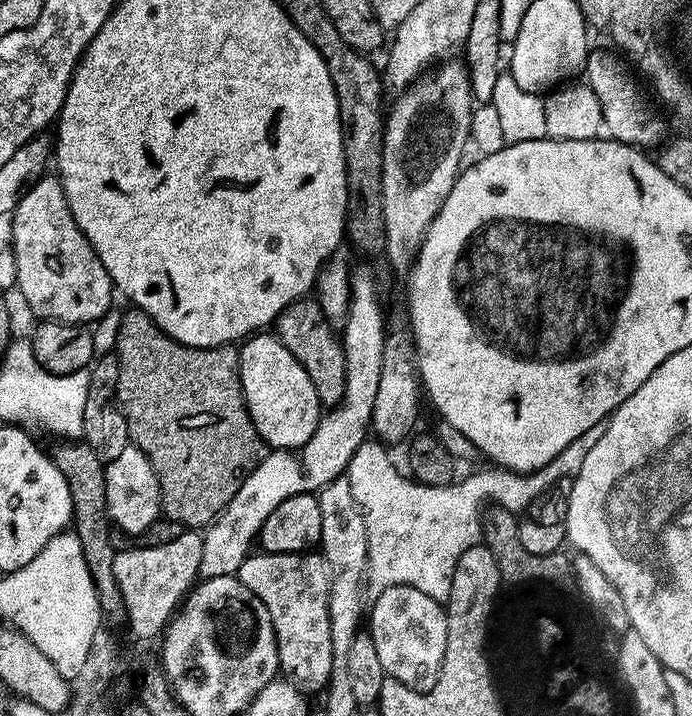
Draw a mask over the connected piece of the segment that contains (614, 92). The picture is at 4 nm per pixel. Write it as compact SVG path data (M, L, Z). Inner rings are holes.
M610 50L589 52L586 83L594 90L594 94L598 94L604 119L603 131L611 139L641 150L649 150L648 148L663 142L664 135L668 132L667 122L660 117L659 110L644 97L644 92L640 89L641 81L634 75L633 69L616 57L615 52Z

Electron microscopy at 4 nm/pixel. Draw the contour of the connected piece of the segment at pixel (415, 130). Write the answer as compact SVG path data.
M448 58L437 63L424 73L419 80L409 84L400 93L401 96L387 109L384 122L384 153L382 153L382 174L380 175L380 197L384 215L384 250L388 264L401 278L407 277L416 256L420 253L420 244L424 235L442 210L457 176L462 171L460 159L464 156L464 147L468 148L471 116L474 101L468 69L456 58Z

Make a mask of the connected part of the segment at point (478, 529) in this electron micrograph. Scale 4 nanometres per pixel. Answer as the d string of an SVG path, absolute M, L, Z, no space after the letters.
M604 424L590 426L582 438L574 438L570 446L536 472L501 469L500 476L488 476L484 484L462 478L446 487L430 487L406 474L405 477L394 466L381 441L366 439L351 456L344 473L366 526L365 597L373 602L388 588L402 585L416 588L441 604L447 603L458 558L483 541L482 518L486 505L498 505L515 514L525 511L533 499L558 481L575 479L582 470L583 459L603 433Z

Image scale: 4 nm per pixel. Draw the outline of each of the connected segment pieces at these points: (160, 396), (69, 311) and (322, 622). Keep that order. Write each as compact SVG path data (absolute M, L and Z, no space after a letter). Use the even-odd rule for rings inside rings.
M174 338L166 340L140 340L140 442L136 445L149 459L154 474L160 483L160 506L169 520L183 524L185 529L200 530L212 524L231 502L244 479L268 456L270 448L255 429L244 401L243 386L240 381L240 354L232 344L220 344L216 348L195 348L186 346Z
M50 174L40 176L21 195L10 221L10 247L18 266L16 286L26 294L33 314L41 321L83 326L102 319L112 304L114 285L106 266L102 266L82 230L78 230L59 179Z
M312 550L257 553L243 560L236 575L248 590L258 594L270 614L281 673L292 683L322 680L327 684L336 663L336 642L330 636L330 572L325 558Z

